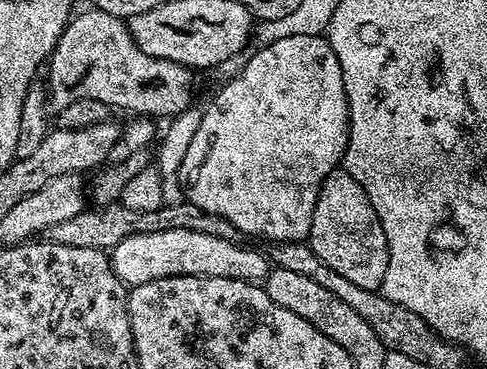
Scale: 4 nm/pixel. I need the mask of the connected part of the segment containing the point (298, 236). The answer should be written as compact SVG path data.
M292 34L292 35L291 35L291 36L283 36L283 40L275 40L275 41L274 41L274 42L272 42L272 43L271 43L271 44L267 44L267 45L266 45L266 46L262 46L262 47L260 47L260 48L257 48L257 49L254 49L254 51L255 51L255 52L254 52L254 54L253 54L253 55L252 55L252 54L251 54L251 53L250 53L250 54L249 54L249 55L248 55L248 57L246 57L246 59L245 59L245 67L244 67L244 68L242 68L242 69L241 69L241 71L239 71L239 72L238 72L238 73L236 73L236 74L234 74L234 75L232 75L232 77L230 77L230 78L229 78L229 79L228 79L228 81L226 81L226 82L229 82L229 83L227 83L227 84L226 84L226 86L225 86L225 87L223 87L223 88L222 88L222 90L221 90L221 91L219 91L219 92L218 92L218 94L217 94L217 95L215 95L215 96L214 96L214 98L213 98L213 99L211 99L211 100L210 100L210 102L209 102L209 107L207 107L207 108L206 108L206 107L204 107L204 109L202 109L202 110L201 110L201 119L200 119L200 120L199 120L199 129L198 129L198 130L197 130L197 131L196 131L196 132L195 132L195 137L194 137L194 138L192 138L192 140L191 140L191 144L190 144L190 145L189 145L189 146L188 146L188 148L187 148L187 156L183 156L183 164L182 164L182 165L181 165L181 184L182 184L182 187L183 187L183 189L184 189L184 192L185 192L185 197L186 197L186 199L187 199L187 201L189 201L189 202L190 202L190 203L191 203L191 204L199 204L199 208L203 208L203 212L215 212L215 216L223 216L223 220L231 220L231 224L235 224L235 228L239 228L239 229L240 229L240 230L241 230L241 233L242 233L242 235L245 235L245 236L248 236L248 237L249 237L249 234L250 234L250 236L251 236L251 237L253 237L253 238L266 238L266 240L267 240L267 241L266 241L266 243L269 243L269 244L272 244L272 243L274 243L274 242L303 242L303 241L306 241L306 239L308 239L308 236L309 236L309 233L310 233L310 232L311 232L311 216L312 216L312 215L313 215L313 213L314 213L314 212L315 212L315 200L319 200L319 188L320 188L320 187L321 187L321 185L322 185L322 184L323 184L323 180L327 180L327 176L328 176L328 175L329 175L329 173L331 173L331 172L332 172L332 170L335 170L335 169L338 169L338 167L340 167L340 166L341 166L341 165L342 165L342 162L343 162L343 159L344 159L344 157L345 157L345 145L347 145L347 143L348 143L348 142L349 142L349 105L348 105L348 104L347 104L347 92L346 92L346 91L345 91L345 89L344 89L344 88L343 88L343 68L339 68L339 56L335 56L335 52L334 52L334 51L333 51L333 49L332 49L332 48L331 48L331 44L330 44L330 43L329 43L329 40L328 40L328 37L325 37L325 36L322 36L322 35L319 35L319 34L316 34L316 35L315 35L315 36L295 36L295 35L294 35L294 34Z

